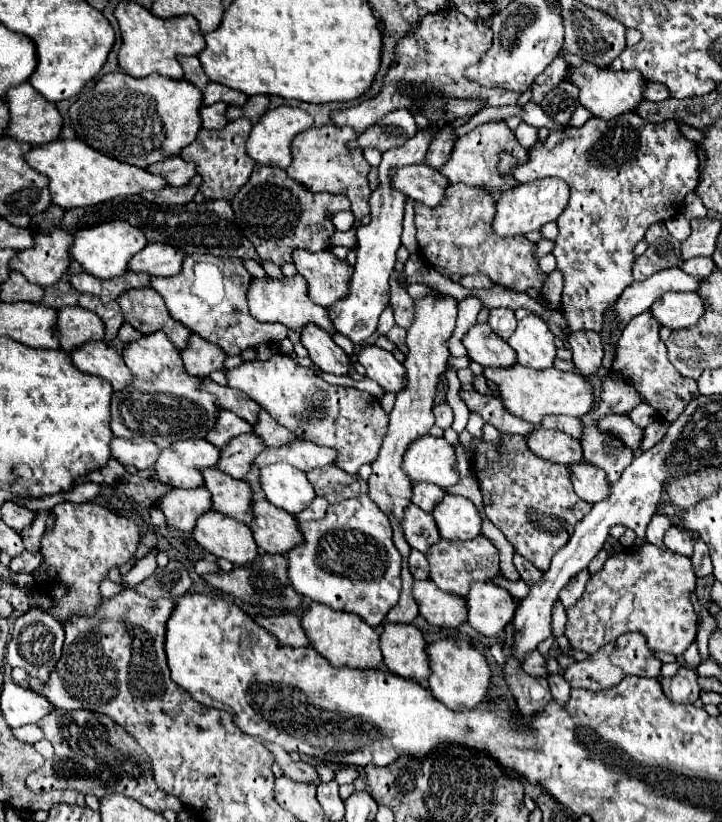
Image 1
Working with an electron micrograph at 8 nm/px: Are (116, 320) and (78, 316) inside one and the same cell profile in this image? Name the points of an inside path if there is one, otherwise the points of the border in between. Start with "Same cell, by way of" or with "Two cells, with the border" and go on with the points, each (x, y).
Two cells, with the border (79, 304), (96, 313), (104, 322), (104, 340)

